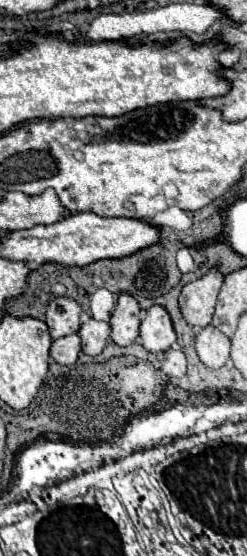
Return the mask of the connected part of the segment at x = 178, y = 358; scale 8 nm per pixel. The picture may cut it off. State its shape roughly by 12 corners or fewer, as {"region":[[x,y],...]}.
{"region":[[178,346],[160,356],[160,370],[168,378],[186,374],[186,356]]}

